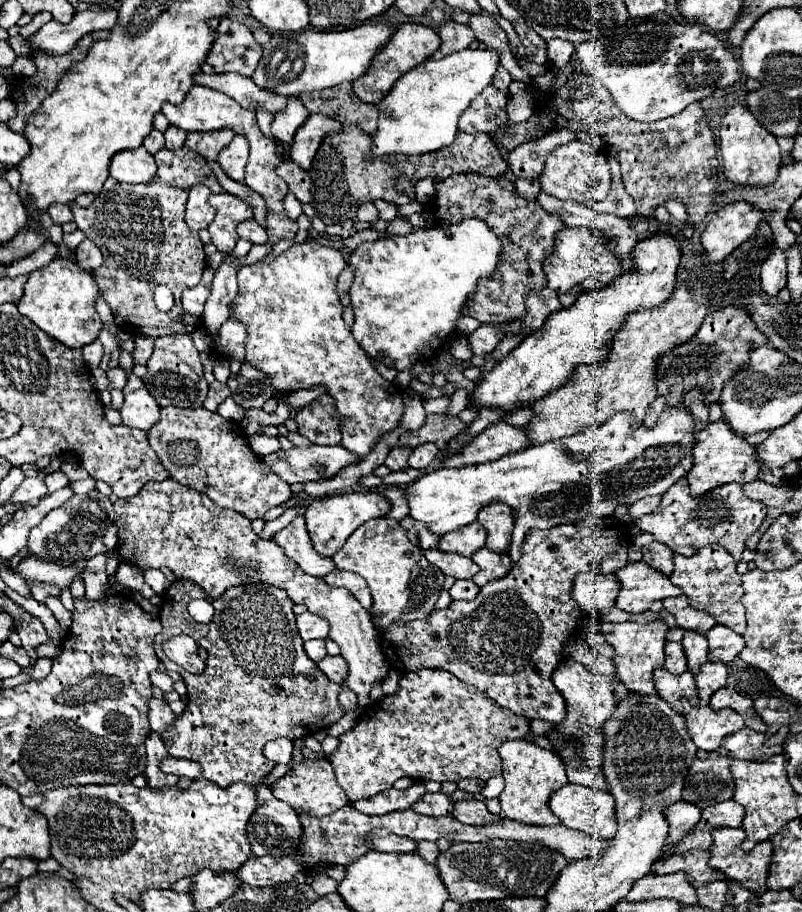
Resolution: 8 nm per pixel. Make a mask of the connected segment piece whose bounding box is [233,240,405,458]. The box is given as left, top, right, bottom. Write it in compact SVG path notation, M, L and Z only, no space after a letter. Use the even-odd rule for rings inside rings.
M311 240L293 244L273 262L257 262L243 266L237 274L239 294L233 302L233 316L247 328L245 362L261 368L267 374L273 388L291 394L311 386L325 386L327 394L335 400L335 410L345 420L341 422L341 446L353 450L357 456L369 454L377 440L399 426L405 404L401 388L395 382L387 382L371 364L369 354L355 342L349 326L343 322L343 306L337 294L337 278L345 268L345 258L339 250L319 246Z

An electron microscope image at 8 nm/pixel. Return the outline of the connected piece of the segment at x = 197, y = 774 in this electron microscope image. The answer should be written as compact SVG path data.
M167 756L159 768L167 774L177 774L177 776L189 776L189 778L201 778L201 766L193 760L181 760L181 758L173 758L173 756Z

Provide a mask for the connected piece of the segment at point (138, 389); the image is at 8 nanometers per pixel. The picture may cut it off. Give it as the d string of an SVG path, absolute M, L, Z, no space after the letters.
M121 352L119 366L127 374L127 384L123 388L125 402L123 402L123 408L121 408L123 424L147 432L153 424L157 424L159 406L157 406L157 402L153 402L153 398L147 392L143 380L133 374L135 362L133 362L133 358L131 358L129 352Z

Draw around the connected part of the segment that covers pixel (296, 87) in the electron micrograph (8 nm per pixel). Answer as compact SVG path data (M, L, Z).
M381 22L381 24L363 24L343 32L305 30L297 34L273 34L271 40L263 44L261 66L257 66L251 78L263 90L283 96L297 96L303 92L331 88L345 80L353 82L365 74L375 54L389 42L395 28L397 26L393 24Z

